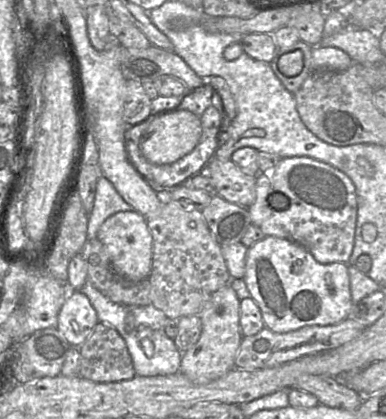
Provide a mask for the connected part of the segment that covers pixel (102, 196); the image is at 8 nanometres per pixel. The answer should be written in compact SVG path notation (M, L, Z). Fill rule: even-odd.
M104 176L97 182L93 210L89 214L88 239L97 237L97 233L104 221L120 211L132 211L128 204L118 193L114 185Z

